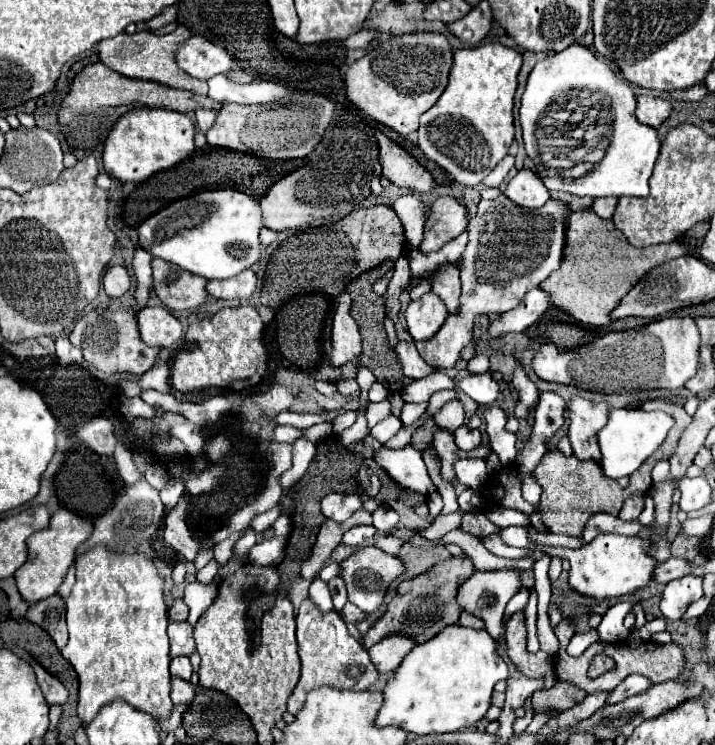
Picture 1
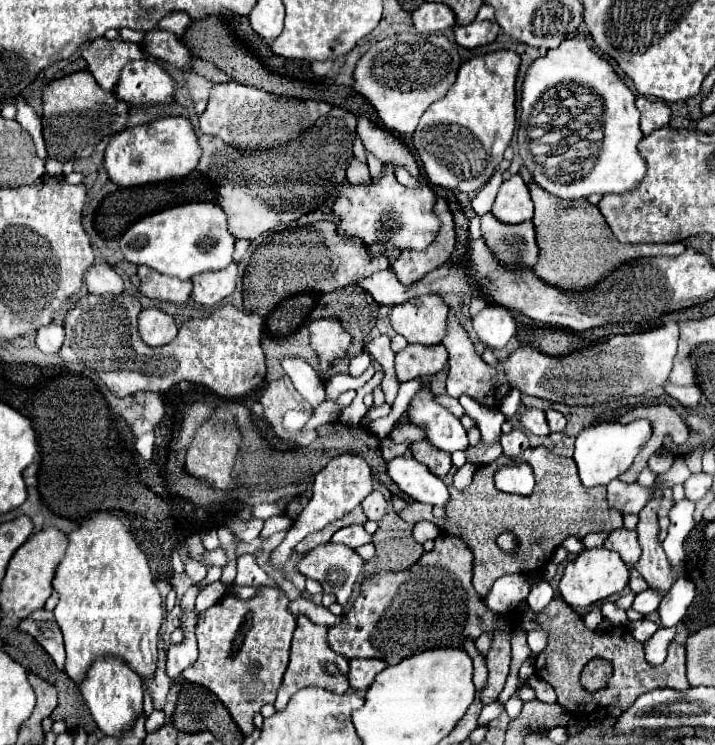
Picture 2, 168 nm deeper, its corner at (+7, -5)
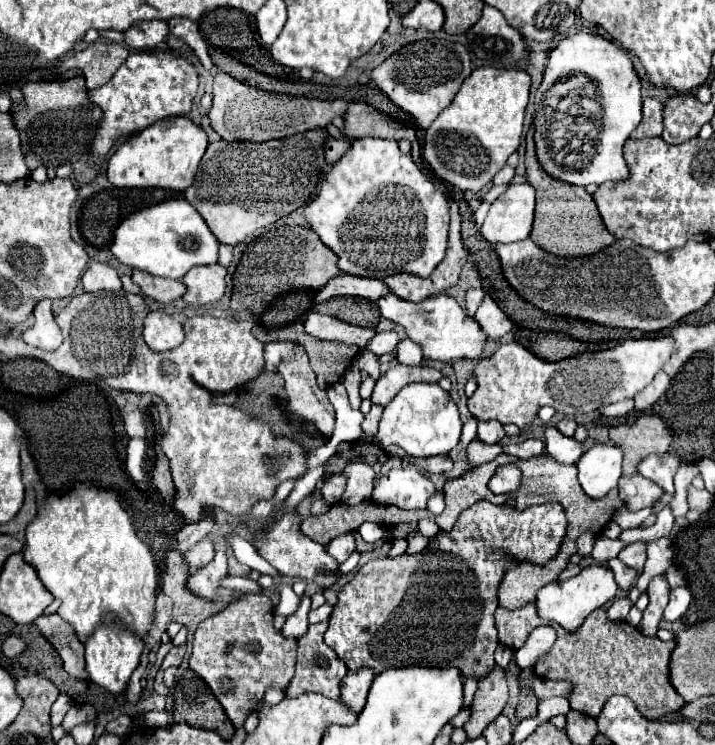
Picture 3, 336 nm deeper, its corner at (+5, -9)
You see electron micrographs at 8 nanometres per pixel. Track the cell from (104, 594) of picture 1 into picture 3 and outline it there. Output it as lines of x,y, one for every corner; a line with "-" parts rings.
80,484
66,496
50,496
46,506
38,510
38,516
26,528
24,554
26,562
38,570
42,584
52,592
54,598
62,600
58,616
74,626
80,642
86,642
88,634
92,634
106,616
114,616
114,624
132,630
138,640
144,640
152,630
158,590
156,564
148,546
136,536
128,512
110,490

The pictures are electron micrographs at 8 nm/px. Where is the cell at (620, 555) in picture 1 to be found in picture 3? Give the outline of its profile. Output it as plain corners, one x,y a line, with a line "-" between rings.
592,564
580,570
580,574
576,574
570,580
564,582
550,582
544,588
540,588
538,596
536,596
536,606
538,606
538,614
544,620
554,620
558,622
564,630
574,632
582,626
584,618
600,608
602,604
606,604
608,600
614,598
618,590
618,584
614,580
614,572
610,566
600,566
600,564

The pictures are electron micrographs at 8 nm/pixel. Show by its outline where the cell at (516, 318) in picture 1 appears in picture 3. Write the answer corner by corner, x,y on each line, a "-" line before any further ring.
486,296
478,308
478,312
474,314
474,320
478,322
478,326
482,328
482,332
486,334
486,338
490,340
500,340
502,336
506,336
512,330
512,322
508,320
508,316
492,302
490,296

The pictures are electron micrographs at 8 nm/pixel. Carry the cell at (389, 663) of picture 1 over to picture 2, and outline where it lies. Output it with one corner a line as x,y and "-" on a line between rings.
376,658
370,660
350,660
350,672
348,682
354,690
366,690
374,676
386,668
386,662
376,662

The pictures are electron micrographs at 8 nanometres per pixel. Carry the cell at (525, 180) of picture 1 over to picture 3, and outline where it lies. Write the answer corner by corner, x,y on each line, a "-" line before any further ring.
528,182
510,184
508,190
490,206
480,228
492,244
512,244
526,240
534,218
534,188

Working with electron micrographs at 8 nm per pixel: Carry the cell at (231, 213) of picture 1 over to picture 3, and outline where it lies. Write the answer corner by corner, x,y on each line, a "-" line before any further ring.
168,200
130,214
116,228
110,246
122,264
170,280
180,280
194,266
216,264
218,248
220,242
210,234
204,218
186,200

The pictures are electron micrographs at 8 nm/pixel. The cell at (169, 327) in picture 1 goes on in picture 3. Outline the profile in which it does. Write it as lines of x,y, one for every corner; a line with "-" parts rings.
154,310
144,320
144,340
156,352
166,352
182,344
182,324
162,310

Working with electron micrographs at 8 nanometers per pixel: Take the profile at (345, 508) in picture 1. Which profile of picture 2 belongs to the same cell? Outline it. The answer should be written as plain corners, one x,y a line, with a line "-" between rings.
342,454
338,458
334,458
322,472
316,474
314,478
314,492
312,498
308,502
308,506
300,512
300,516
296,518
294,526
288,530
288,536
284,538
284,542
272,552
272,560
270,560
270,568
272,570
282,570
286,566
286,562
290,560
292,550
296,548
296,544
312,532
322,530
326,524
344,518
350,510
354,510
370,492
372,492
372,470
368,466
368,462
362,456
356,454

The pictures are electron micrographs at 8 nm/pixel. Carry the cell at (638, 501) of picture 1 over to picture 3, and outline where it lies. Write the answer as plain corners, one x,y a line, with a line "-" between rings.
636,474
636,476
622,476
620,482
618,482
618,494
620,494
620,500
624,502
624,506
628,510
642,510
642,508
652,508
662,496
664,496
664,490
654,484
652,480

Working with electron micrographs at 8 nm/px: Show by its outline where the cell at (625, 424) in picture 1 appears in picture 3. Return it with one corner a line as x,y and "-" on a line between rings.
594,442
578,460
578,480
580,486
584,488
584,492
590,498
602,498
604,494
608,494
612,488
616,488
620,476
622,476
622,466
624,466
624,450
614,444
614,442

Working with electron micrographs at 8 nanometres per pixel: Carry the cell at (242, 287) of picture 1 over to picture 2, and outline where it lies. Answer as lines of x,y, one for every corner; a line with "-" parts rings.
228,264
222,270
216,272
204,272
204,274
196,274
192,278
192,294
190,298
196,304
204,304
204,306
214,306
218,304
222,298
226,298
228,294
234,292
236,288
236,264

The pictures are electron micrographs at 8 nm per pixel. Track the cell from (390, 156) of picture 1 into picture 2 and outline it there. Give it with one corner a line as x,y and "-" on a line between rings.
358,116
358,136
362,138
364,146
374,152
378,156
380,162
388,162
388,164
402,164
410,170
412,176
420,174
420,168
416,164
416,158
412,156
410,148
404,146
402,140
398,140
392,132
376,126
374,122
370,122
366,116

